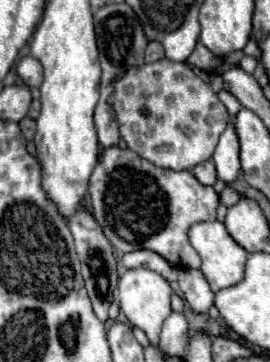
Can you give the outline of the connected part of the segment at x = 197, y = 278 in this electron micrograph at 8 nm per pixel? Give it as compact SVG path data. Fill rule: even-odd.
M178 269L178 283L184 293L186 303L194 311L206 313L212 307L214 293L212 293L206 277L202 277L200 269Z

